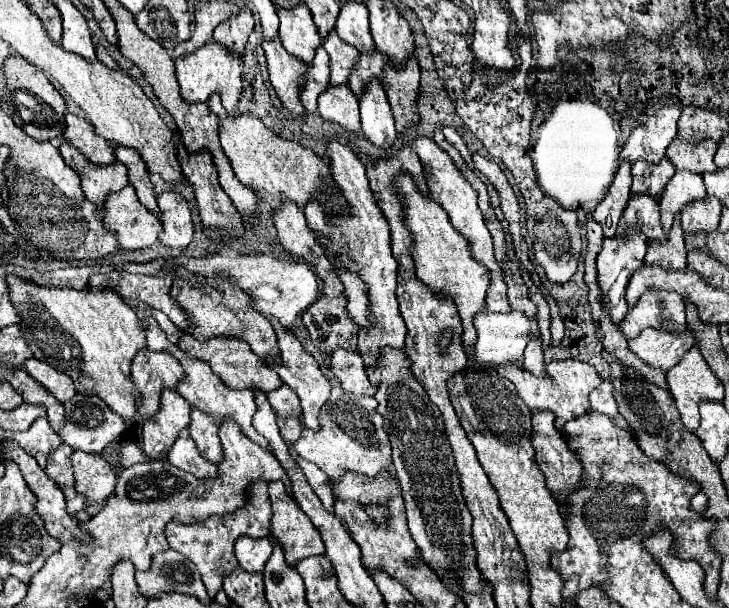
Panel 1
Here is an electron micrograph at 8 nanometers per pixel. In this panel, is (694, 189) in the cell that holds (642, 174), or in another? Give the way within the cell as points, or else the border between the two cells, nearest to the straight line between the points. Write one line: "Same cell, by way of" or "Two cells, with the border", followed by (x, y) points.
Two cells, with the border (658, 200), (661, 200), (661, 197), (664, 196), (665, 189), (668, 188), (669, 181), (672, 181), (673, 175), (676, 173), (676, 171)

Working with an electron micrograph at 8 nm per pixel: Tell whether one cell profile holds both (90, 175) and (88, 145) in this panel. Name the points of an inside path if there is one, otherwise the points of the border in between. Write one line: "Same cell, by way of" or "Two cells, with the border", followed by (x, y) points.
Two cells, with the border (61, 141), (69, 144), (70, 148), (75, 148), (82, 156), (86, 157), (86, 160), (92, 161), (95, 165), (105, 166), (115, 161)

